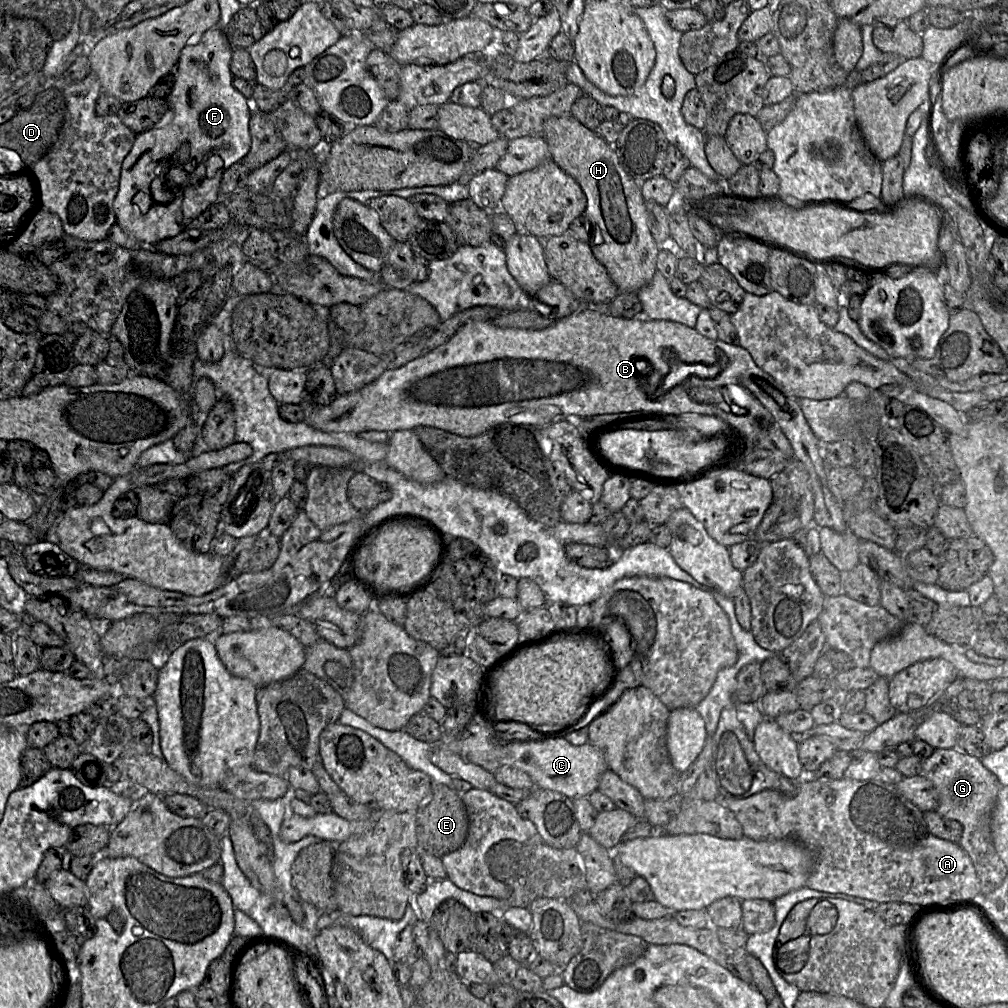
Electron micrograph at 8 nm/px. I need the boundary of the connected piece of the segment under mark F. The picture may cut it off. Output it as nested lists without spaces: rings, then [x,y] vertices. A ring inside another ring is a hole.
[[[217,27],[211,28],[200,34],[194,34],[182,49],[178,62],[176,64],[174,75],[175,83],[170,95],[167,98],[169,104],[169,112],[167,119],[149,130],[136,135],[134,144],[123,160],[121,174],[119,180],[119,189],[113,202],[113,208],[116,217],[116,224],[121,226],[123,230],[134,236],[143,246],[153,247],[159,241],[172,238],[186,230],[186,225],[201,213],[203,213],[210,205],[221,199],[220,182],[224,172],[234,163],[240,162],[251,147],[251,136],[249,131],[249,120],[253,112],[253,106],[250,100],[247,100],[232,85],[232,73],[230,71],[230,60],[233,49],[231,48],[223,31]],[[213,155],[218,155],[223,159],[223,167],[219,168],[214,176],[207,176],[206,161]]]

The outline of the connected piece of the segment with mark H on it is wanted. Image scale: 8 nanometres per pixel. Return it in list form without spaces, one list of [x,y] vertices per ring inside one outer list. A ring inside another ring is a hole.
[[[571,114],[548,118],[543,124],[541,136],[547,142],[550,158],[579,183],[587,197],[585,215],[592,224],[589,245],[593,255],[606,268],[619,292],[637,292],[652,280],[657,271],[656,263],[660,251],[649,229],[640,183],[622,168],[613,145],[586,128]]]

